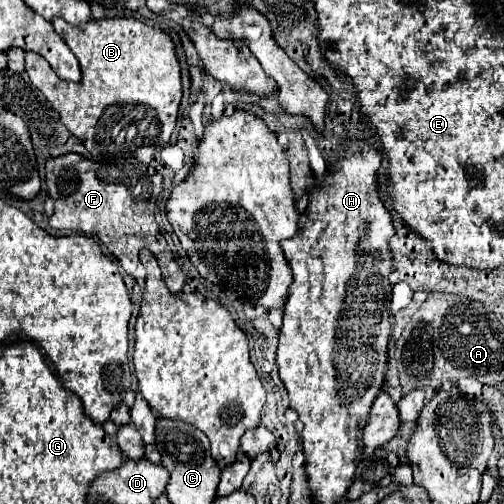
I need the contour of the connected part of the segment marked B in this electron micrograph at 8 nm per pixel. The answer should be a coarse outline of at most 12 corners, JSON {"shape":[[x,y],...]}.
{"shape":[[136,19],[52,25],[82,83],[26,53],[30,81],[94,161],[150,165],[182,69]]}

